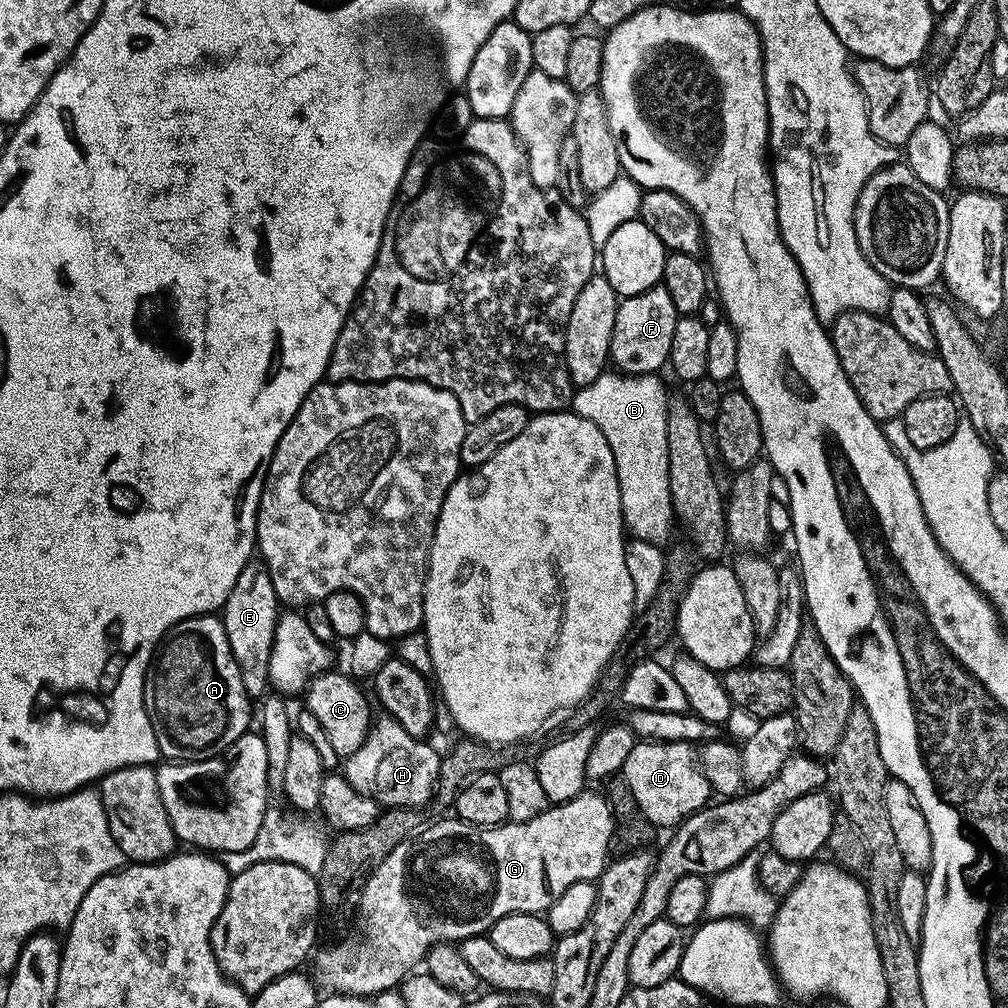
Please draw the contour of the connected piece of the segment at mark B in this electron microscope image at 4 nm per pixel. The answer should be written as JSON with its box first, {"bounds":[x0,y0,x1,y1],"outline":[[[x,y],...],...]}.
{"bounds":[570,374,673,546],"outline":[[[606,374],[594,382],[594,386],[586,386],[575,393],[570,405],[576,415],[594,422],[598,430],[610,444],[614,456],[618,482],[622,490],[622,510],[624,511],[625,529],[635,539],[661,546],[673,539],[672,524],[672,491],[670,490],[670,454],[668,453],[668,401],[669,393],[664,393],[664,384],[659,375],[637,376],[627,378],[618,374]]]}

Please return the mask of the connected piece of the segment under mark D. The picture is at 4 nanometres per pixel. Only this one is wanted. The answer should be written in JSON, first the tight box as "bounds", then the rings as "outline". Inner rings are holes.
{"bounds":[622,743,714,829],"outline":[[[637,743],[622,775],[626,782],[630,782],[634,798],[638,798],[640,815],[657,829],[675,829],[694,813],[709,807],[714,796],[710,782],[700,767],[697,749],[690,744]]]}

